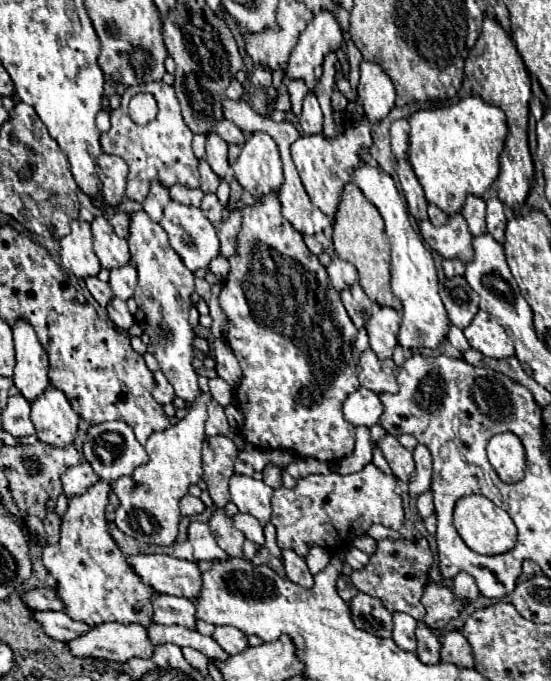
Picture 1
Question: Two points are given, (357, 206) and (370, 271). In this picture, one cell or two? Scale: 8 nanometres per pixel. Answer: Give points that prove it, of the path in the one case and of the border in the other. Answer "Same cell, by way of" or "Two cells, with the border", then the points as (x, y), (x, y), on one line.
Same cell, by way of (362, 239)

